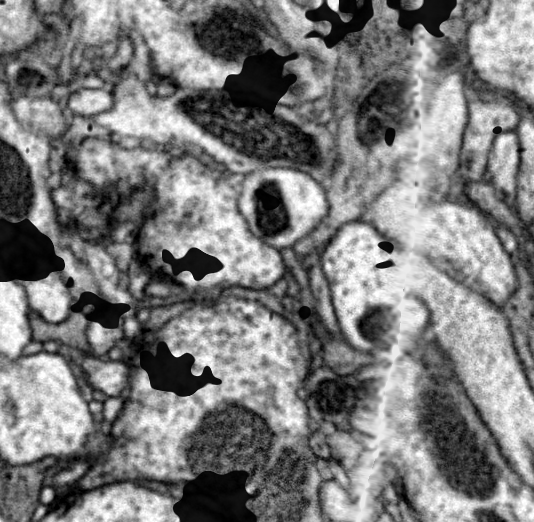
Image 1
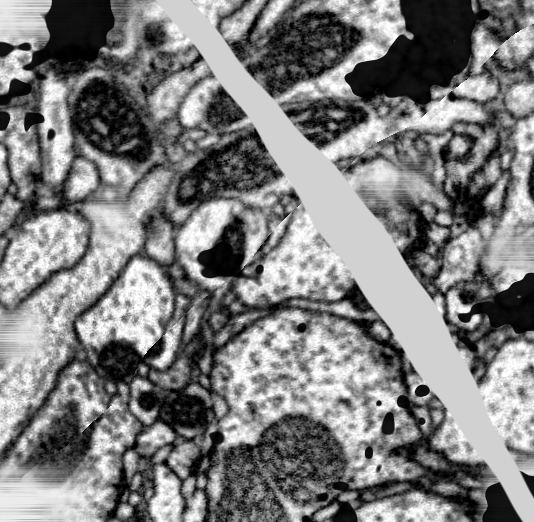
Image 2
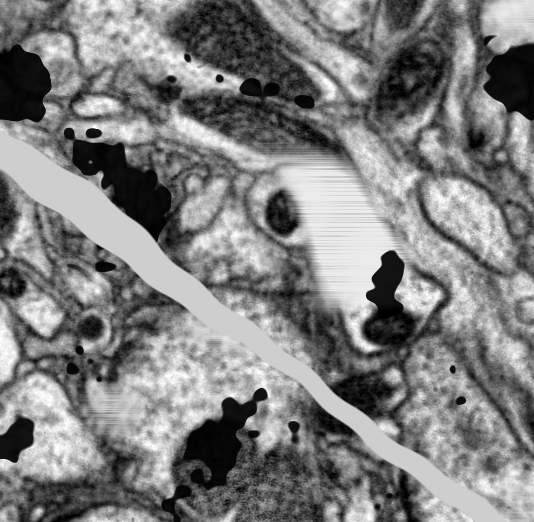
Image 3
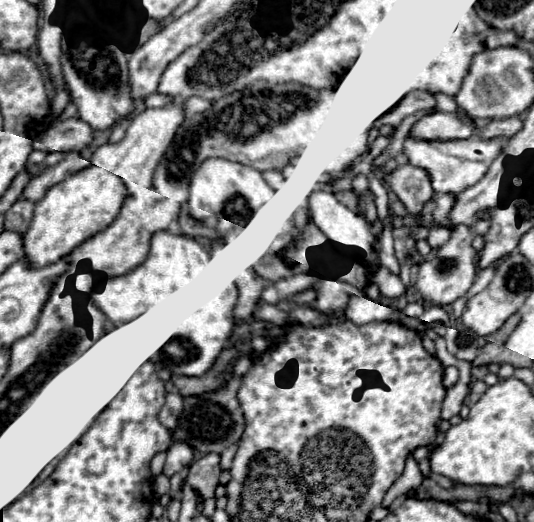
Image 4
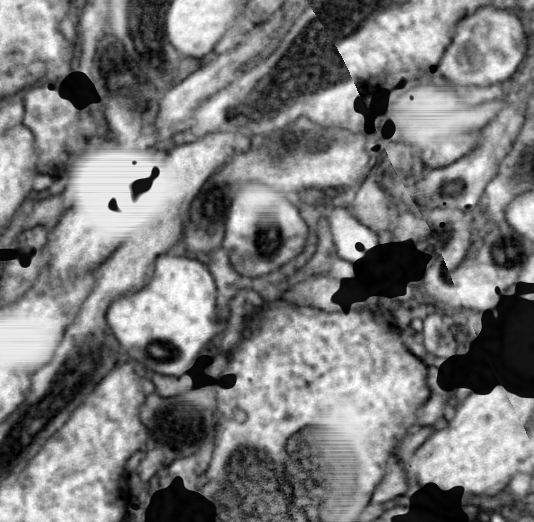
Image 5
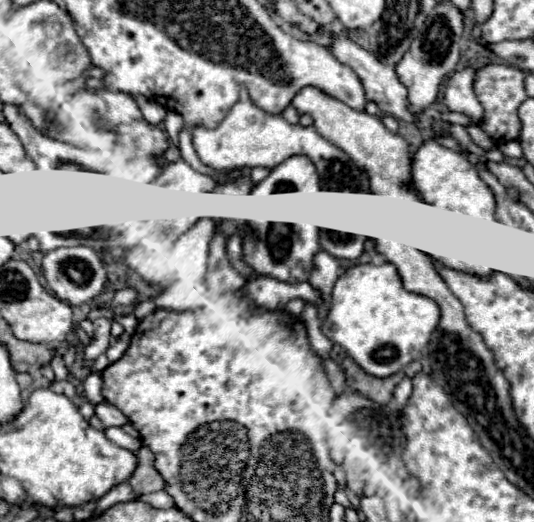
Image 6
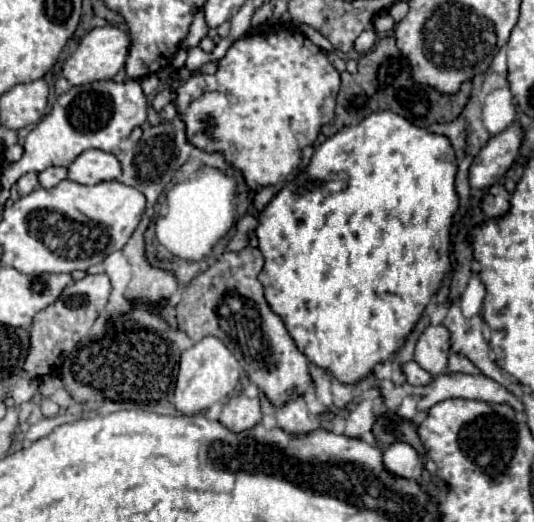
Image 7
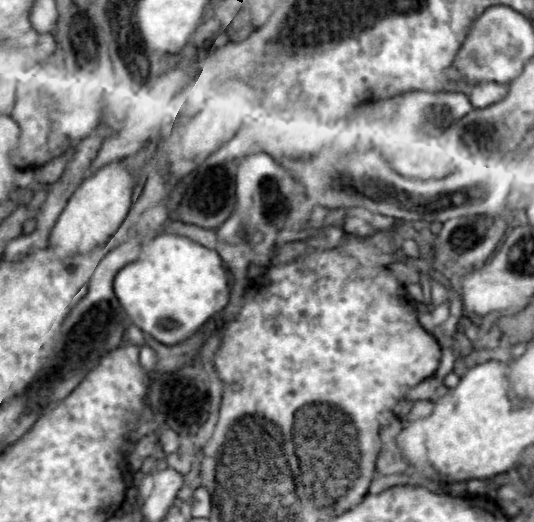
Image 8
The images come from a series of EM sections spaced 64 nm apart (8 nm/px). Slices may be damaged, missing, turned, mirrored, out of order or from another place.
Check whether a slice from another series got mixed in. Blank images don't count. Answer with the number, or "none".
7

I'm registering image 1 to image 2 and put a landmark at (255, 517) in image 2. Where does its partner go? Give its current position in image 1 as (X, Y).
(275, 506)

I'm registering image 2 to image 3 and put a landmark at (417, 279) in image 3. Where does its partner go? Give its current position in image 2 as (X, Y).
(96, 312)

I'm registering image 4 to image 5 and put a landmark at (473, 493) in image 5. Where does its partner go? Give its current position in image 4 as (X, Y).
(483, 486)

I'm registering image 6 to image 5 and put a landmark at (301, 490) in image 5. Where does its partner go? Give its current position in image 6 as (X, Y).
(233, 475)

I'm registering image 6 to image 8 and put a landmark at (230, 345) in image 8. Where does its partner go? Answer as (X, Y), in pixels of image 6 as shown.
(320, 377)

